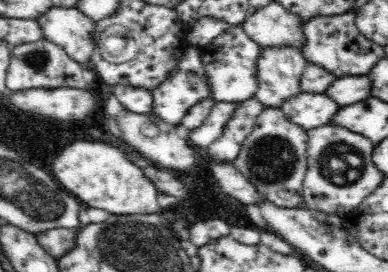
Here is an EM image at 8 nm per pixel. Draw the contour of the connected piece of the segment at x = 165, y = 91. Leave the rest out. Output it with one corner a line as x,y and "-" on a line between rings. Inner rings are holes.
187,45
179,60
179,68
171,72
169,78
151,92
154,104
149,115
157,116
160,120
175,126
180,125
183,118
190,112
189,108
199,104
201,100
211,99
212,91
206,76
206,64
198,48

